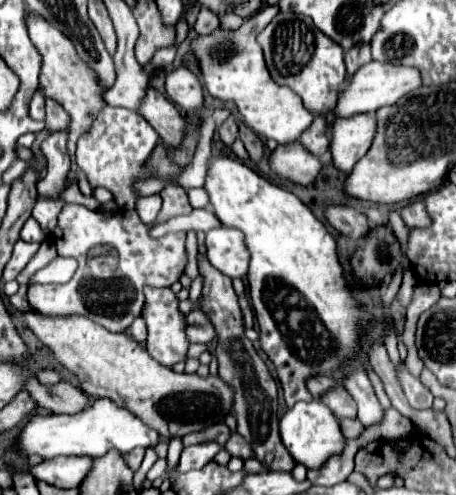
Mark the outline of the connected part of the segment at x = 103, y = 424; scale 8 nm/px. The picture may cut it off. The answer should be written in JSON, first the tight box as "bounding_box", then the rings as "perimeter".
{"bounding_box":[18,399,160,459],"perimeter":[[[96,399],[80,413],[74,415],[32,415],[28,423],[22,427],[18,435],[18,453],[24,457],[38,455],[42,459],[52,459],[58,455],[86,455],[86,457],[100,457],[110,447],[116,447],[120,453],[130,453],[134,447],[156,447],[160,435],[156,429],[128,413],[128,409],[116,407],[108,399]]]}

